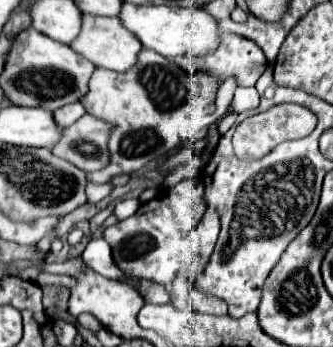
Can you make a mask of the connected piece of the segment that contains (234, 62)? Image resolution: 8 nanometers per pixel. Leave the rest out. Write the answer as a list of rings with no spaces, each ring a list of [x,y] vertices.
[[[223,33],[221,45],[217,53],[211,53],[209,57],[177,57],[173,59],[187,71],[199,71],[207,69],[215,75],[221,73],[223,79],[235,75],[239,79],[239,85],[251,87],[257,83],[257,77],[267,67],[265,55],[261,53],[261,47],[257,47],[255,41],[249,41],[247,37],[241,37],[237,33]]]

